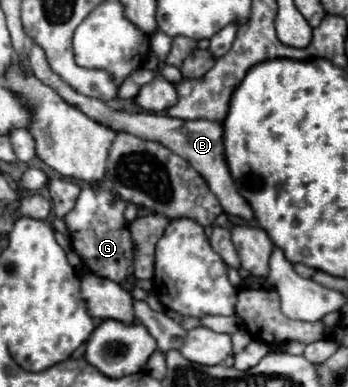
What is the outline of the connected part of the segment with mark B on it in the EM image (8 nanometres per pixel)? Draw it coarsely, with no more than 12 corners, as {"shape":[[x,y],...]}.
{"shape":[[31,40],[35,78],[113,132],[159,142],[207,180],[223,212],[251,220],[223,158],[223,126],[111,110],[75,92]]}

